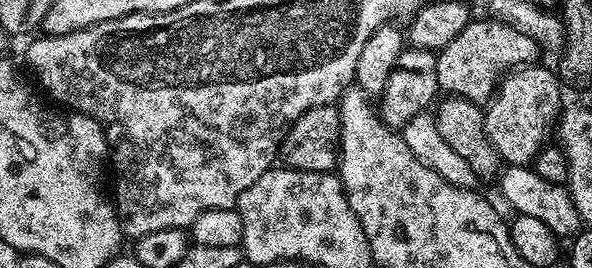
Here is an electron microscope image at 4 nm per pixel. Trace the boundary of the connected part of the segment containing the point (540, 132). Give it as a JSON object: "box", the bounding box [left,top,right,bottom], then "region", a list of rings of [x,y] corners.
{"box":[484,63,562,166],"region":[[[533,63],[511,70],[496,86],[496,92],[484,109],[486,135],[498,151],[505,166],[531,166],[539,153],[545,152],[548,140],[553,140],[562,112],[560,85],[562,81],[541,63]]]}

